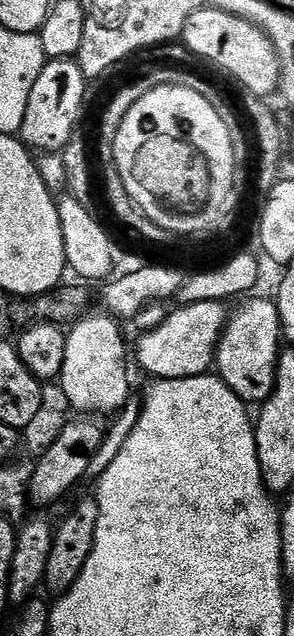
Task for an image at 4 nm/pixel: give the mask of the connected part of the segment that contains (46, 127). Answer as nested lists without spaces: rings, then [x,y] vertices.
[[[78,59],[48,60],[41,70],[33,94],[29,94],[29,106],[25,112],[25,122],[21,139],[28,148],[40,153],[62,153],[77,134],[75,128],[83,116],[83,103],[87,100],[89,78],[83,72]]]

